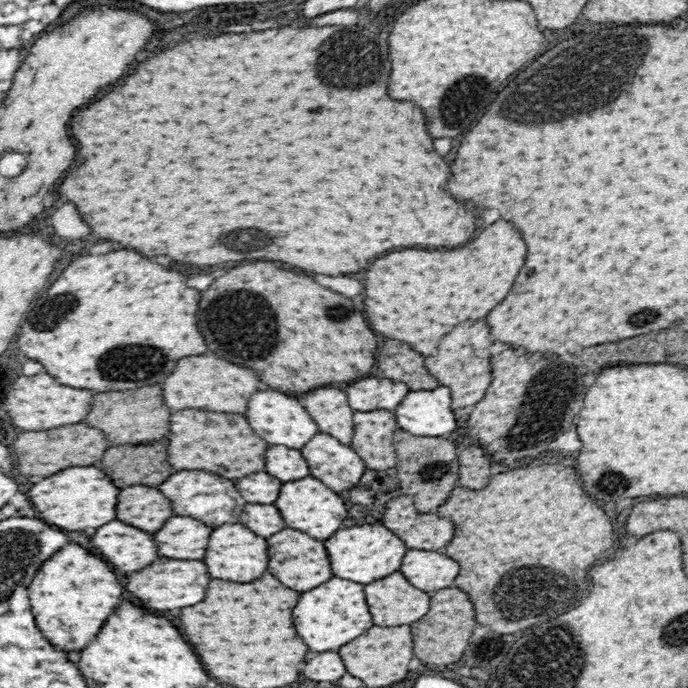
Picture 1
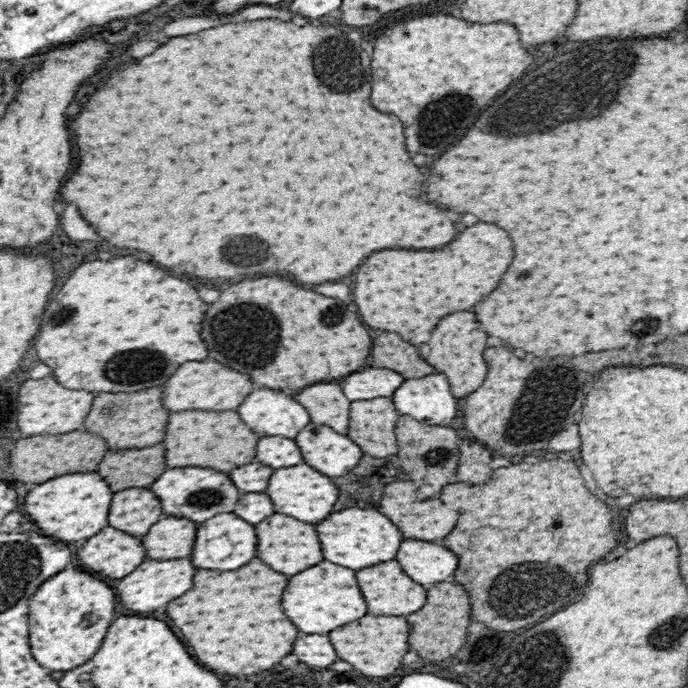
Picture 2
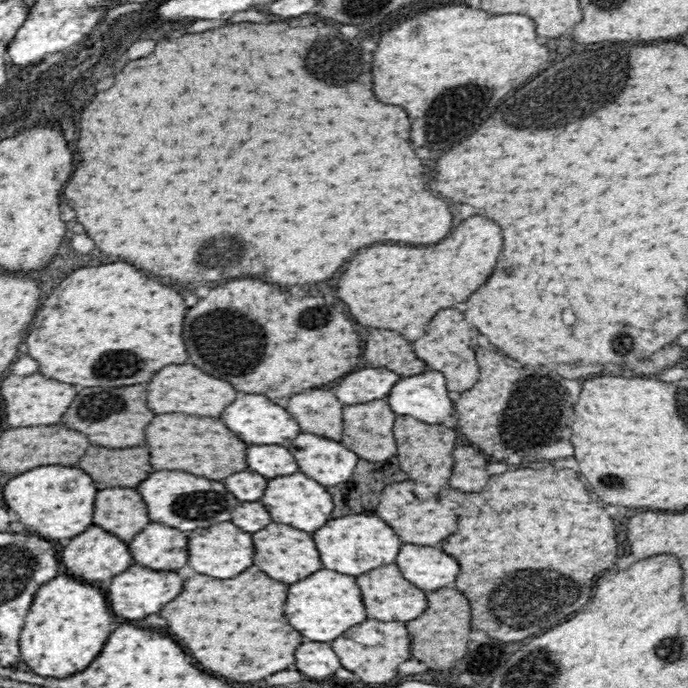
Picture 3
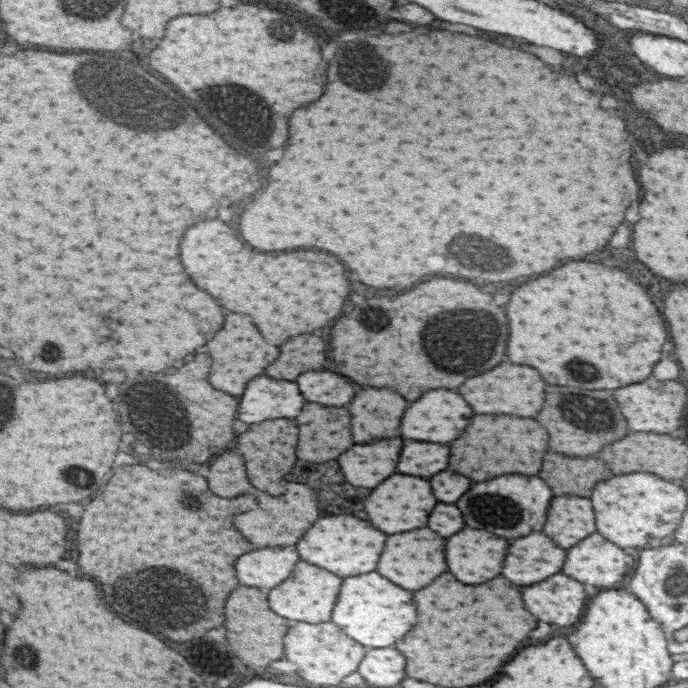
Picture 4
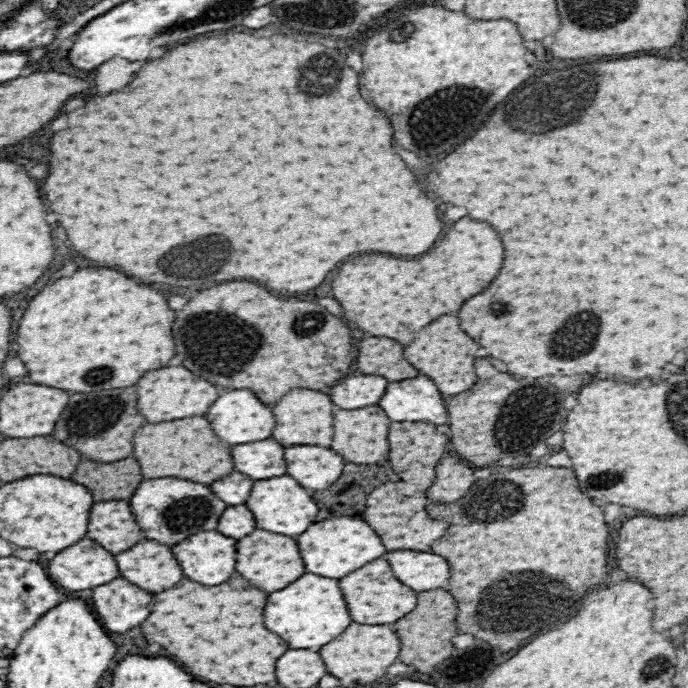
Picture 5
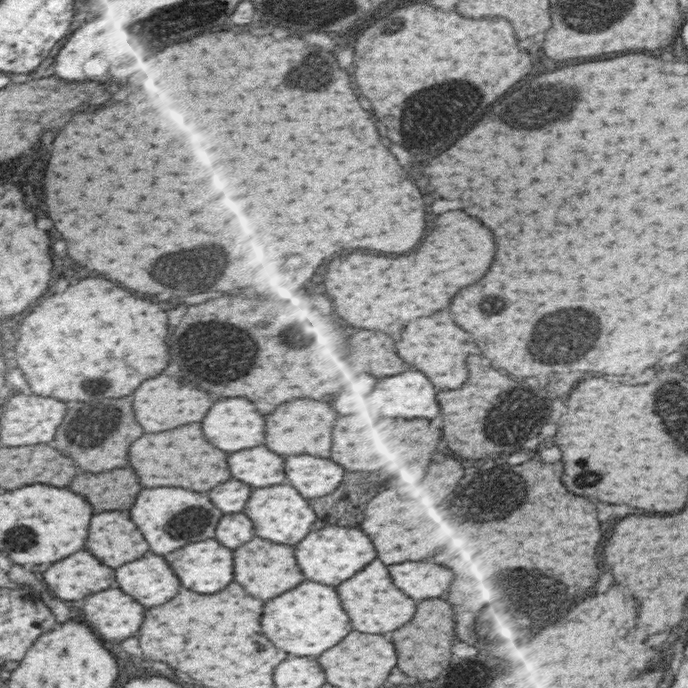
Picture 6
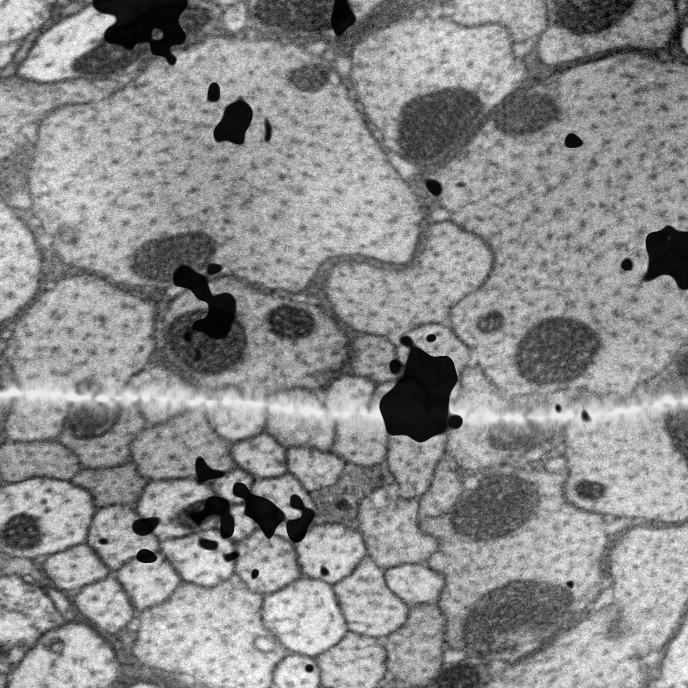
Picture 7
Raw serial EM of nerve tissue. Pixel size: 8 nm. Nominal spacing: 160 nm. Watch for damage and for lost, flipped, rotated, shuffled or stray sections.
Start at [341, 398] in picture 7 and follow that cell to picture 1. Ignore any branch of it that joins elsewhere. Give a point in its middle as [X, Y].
[366, 394]

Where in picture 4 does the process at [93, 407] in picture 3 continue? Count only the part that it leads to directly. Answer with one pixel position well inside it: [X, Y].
[598, 420]

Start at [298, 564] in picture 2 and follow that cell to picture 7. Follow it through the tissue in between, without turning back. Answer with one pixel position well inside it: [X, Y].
[264, 563]

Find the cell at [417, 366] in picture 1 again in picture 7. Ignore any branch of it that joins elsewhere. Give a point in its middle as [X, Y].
[371, 356]

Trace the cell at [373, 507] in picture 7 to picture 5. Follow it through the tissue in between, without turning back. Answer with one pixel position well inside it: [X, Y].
[382, 513]

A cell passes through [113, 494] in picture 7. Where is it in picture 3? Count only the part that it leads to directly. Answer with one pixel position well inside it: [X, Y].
[110, 467]

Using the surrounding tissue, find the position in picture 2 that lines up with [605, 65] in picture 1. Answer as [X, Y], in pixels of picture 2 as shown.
[599, 73]

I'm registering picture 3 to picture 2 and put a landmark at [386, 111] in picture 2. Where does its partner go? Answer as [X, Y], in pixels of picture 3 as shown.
[397, 103]

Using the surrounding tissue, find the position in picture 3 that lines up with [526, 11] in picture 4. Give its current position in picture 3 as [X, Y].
[167, 4]

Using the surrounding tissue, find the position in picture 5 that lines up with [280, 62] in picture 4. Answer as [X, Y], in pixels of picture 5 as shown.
[407, 62]

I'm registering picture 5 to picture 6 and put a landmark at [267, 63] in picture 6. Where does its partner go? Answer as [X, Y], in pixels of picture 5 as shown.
[271, 69]

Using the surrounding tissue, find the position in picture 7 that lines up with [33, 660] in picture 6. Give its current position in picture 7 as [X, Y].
[38, 646]

